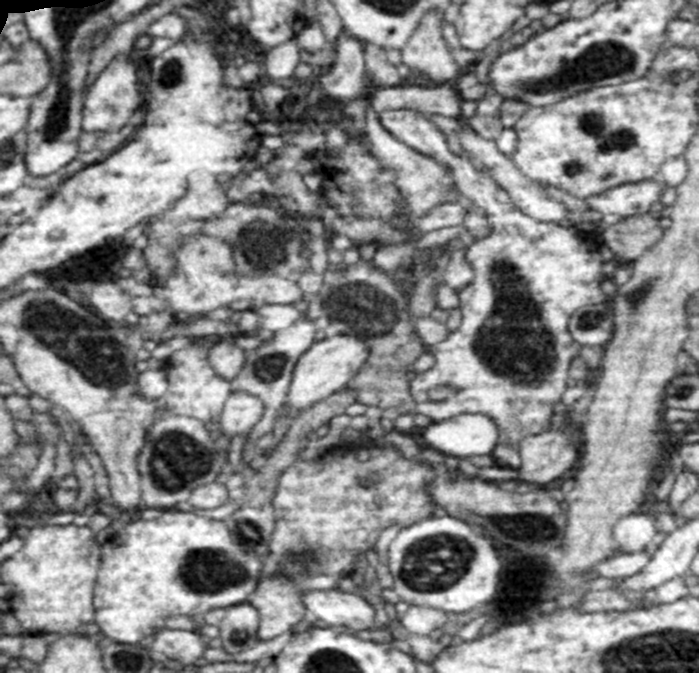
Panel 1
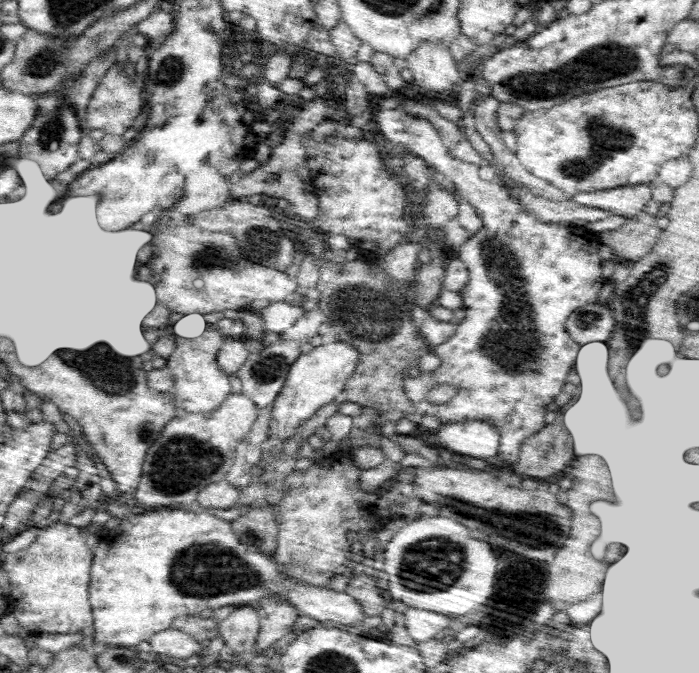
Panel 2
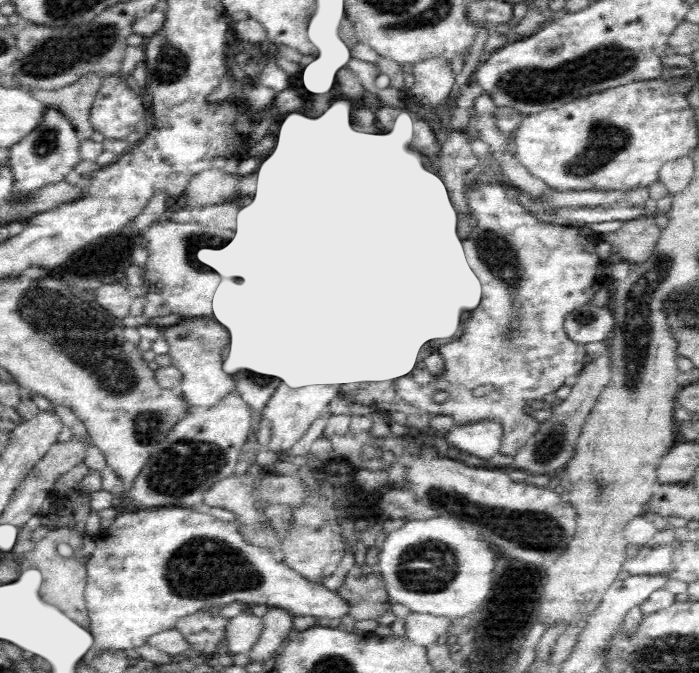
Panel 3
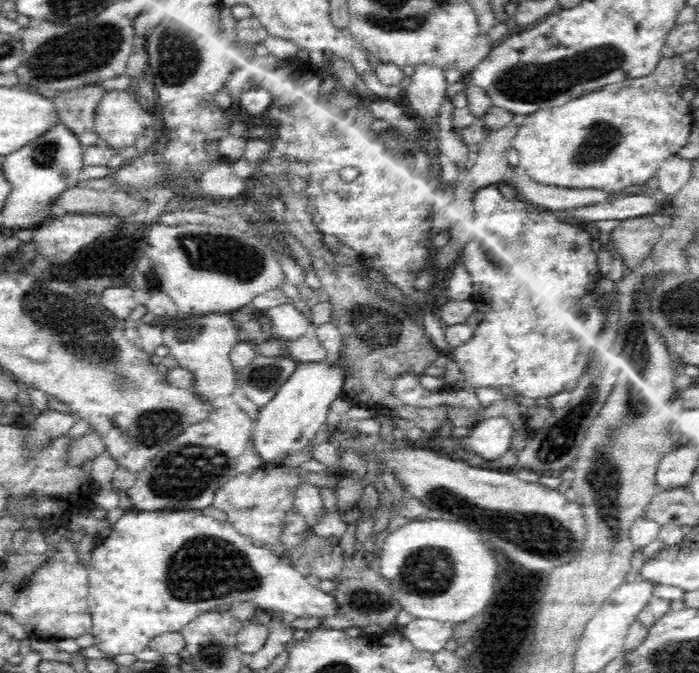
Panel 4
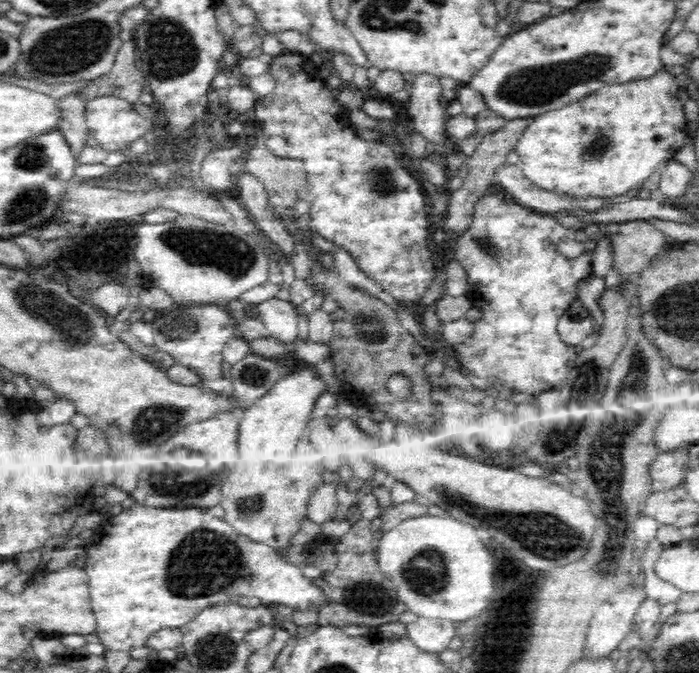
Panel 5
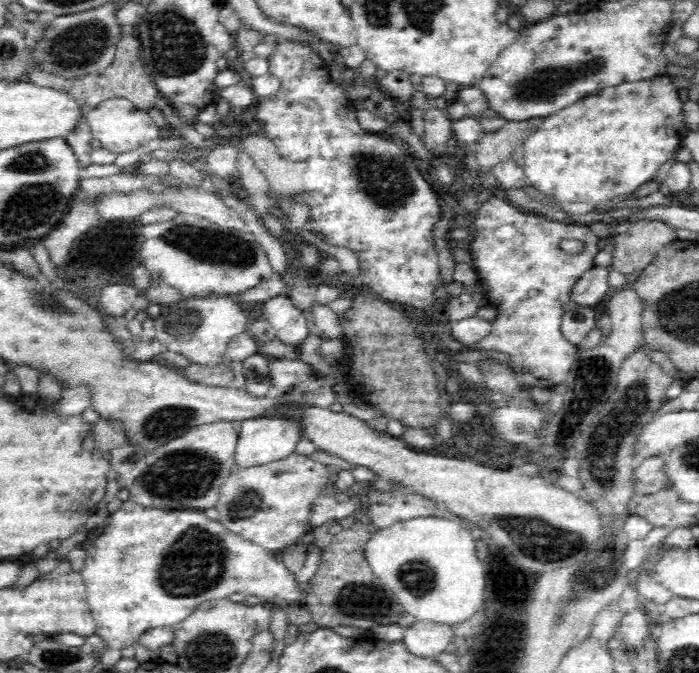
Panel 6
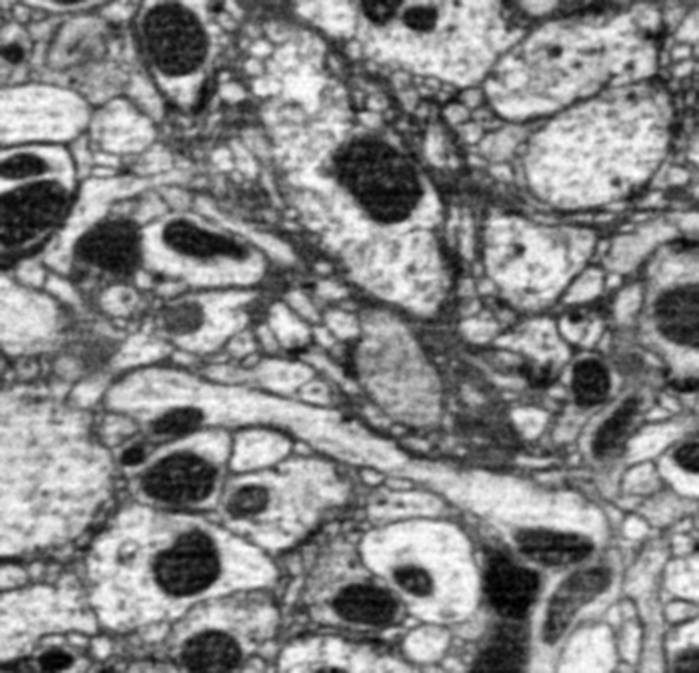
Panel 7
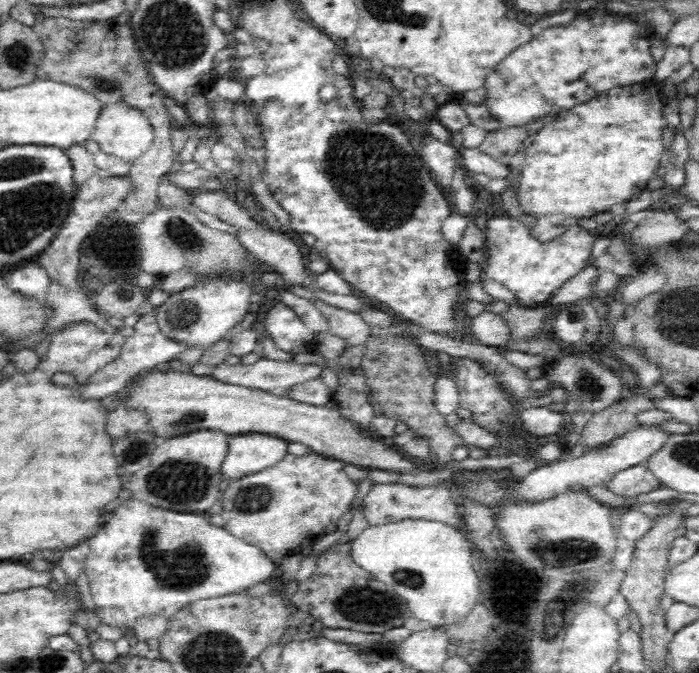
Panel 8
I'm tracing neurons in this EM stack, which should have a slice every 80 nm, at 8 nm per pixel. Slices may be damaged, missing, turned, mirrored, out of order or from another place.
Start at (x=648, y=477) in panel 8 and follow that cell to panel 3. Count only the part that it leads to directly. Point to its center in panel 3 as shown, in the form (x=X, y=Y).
(x=678, y=466)

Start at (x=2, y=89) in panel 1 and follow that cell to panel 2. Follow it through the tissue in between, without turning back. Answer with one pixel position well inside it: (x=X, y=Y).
(x=40, y=64)

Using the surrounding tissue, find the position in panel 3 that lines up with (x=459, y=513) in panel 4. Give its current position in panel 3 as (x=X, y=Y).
(x=455, y=510)

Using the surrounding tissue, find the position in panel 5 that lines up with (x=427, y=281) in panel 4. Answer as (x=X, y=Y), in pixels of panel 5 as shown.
(x=418, y=278)

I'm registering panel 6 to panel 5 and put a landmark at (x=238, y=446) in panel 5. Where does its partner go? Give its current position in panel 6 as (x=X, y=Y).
(x=243, y=443)

